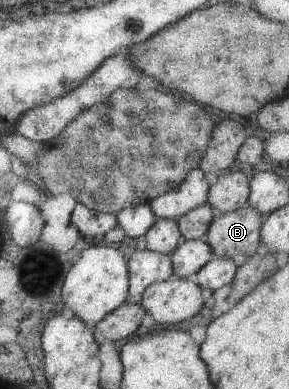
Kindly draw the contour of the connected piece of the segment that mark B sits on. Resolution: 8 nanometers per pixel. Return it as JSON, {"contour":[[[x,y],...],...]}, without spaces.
{"contour":[[[244,203],[234,212],[215,213],[203,239],[214,257],[232,258],[241,253],[252,257],[259,244],[259,230],[265,215]]]}

